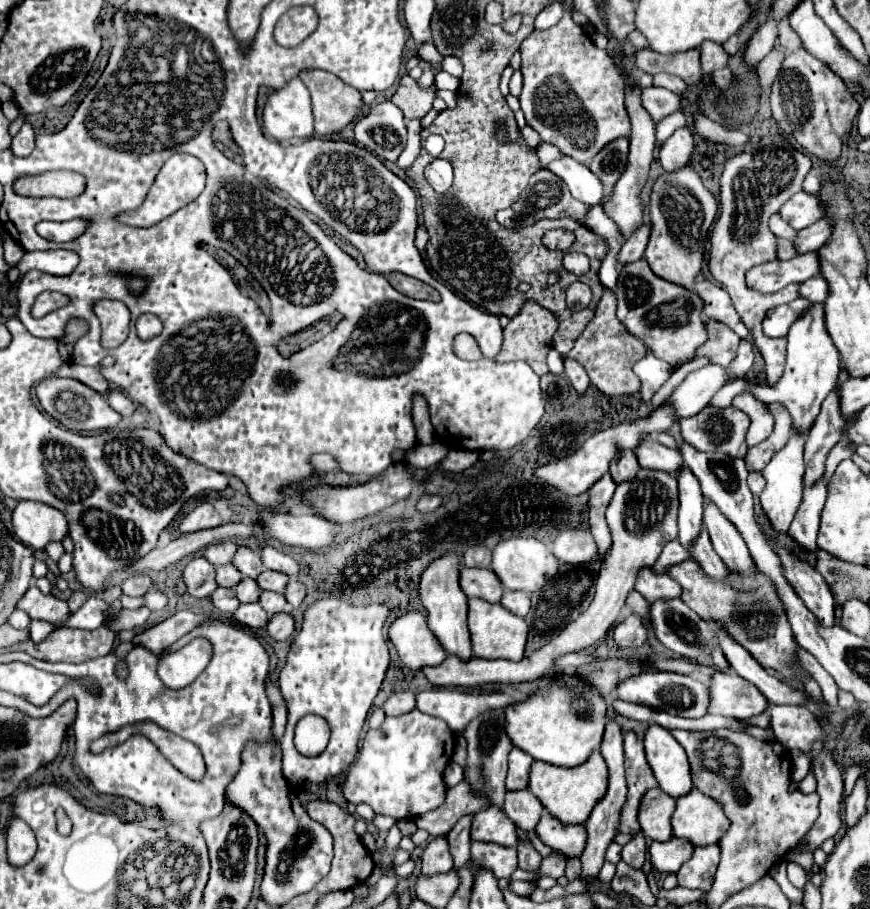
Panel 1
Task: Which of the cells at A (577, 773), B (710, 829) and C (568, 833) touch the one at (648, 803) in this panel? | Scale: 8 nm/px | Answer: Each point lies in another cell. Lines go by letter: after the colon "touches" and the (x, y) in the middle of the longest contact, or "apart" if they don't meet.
A: apart
B: touches (671, 816)
C: apart

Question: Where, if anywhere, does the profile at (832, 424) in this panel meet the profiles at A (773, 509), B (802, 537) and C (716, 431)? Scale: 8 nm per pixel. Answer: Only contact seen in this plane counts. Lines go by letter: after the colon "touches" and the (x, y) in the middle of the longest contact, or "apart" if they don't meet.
A: touches (803, 462)
B: touches (814, 483)
C: apart

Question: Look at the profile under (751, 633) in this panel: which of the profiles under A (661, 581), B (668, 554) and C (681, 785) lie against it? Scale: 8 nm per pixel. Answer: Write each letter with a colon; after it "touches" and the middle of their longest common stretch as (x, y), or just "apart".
A: touches (675, 581)
B: touches (676, 563)
C: apart

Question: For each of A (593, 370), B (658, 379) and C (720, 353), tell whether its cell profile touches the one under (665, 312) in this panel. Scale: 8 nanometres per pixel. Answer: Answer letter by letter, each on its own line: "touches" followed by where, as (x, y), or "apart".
A: touches (625, 326)
B: touches (659, 358)
C: touches (707, 338)

